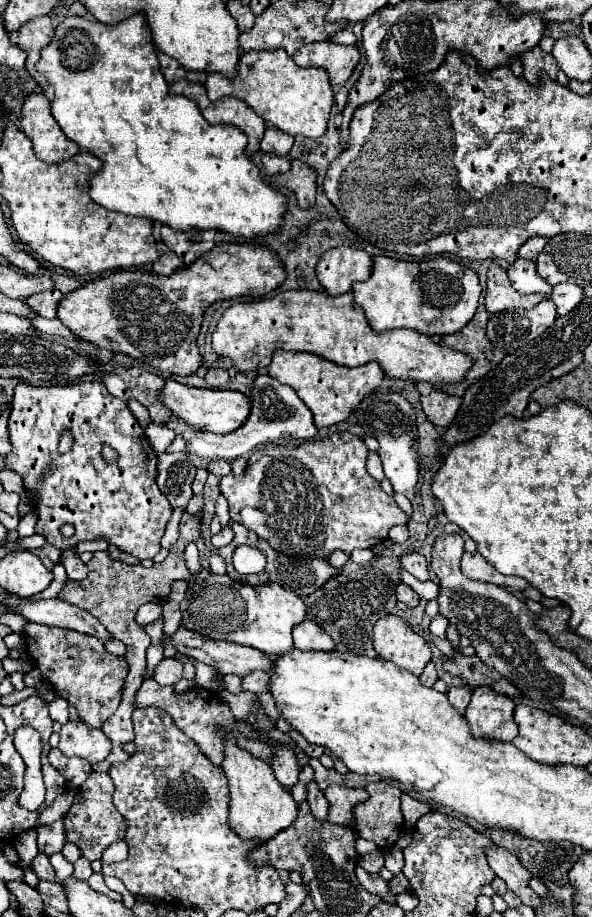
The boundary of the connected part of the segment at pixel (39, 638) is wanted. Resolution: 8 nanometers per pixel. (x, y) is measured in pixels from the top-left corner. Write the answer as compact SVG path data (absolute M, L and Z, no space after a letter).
M27 622L23 640L29 656L35 660L43 678L55 688L55 694L77 708L79 718L93 728L101 728L121 702L121 690L127 678L127 662L123 656L113 656L103 648L103 642L77 634L75 630L61 630L57 626L41 626Z

